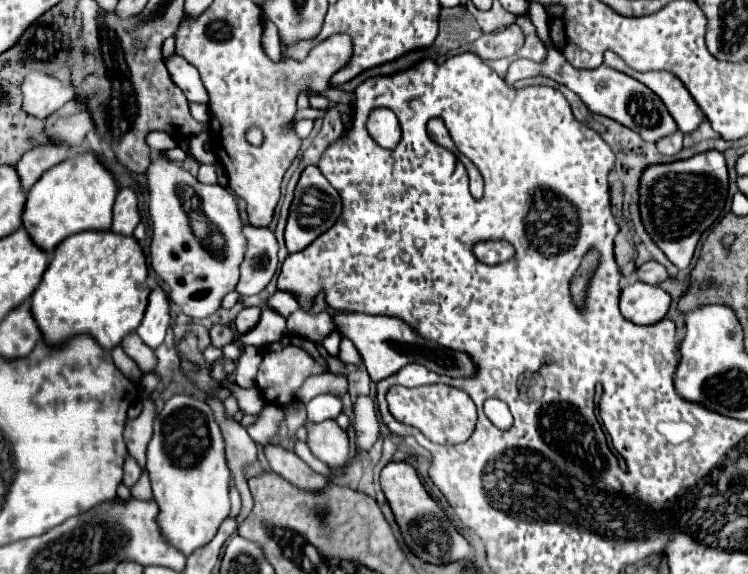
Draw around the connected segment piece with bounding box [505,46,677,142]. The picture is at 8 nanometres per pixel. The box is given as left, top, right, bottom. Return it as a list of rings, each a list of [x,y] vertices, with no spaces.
[[[549,46],[547,57],[542,63],[531,62],[531,60],[515,60],[509,66],[505,82],[509,86],[513,86],[517,80],[535,78],[535,76],[545,76],[563,84],[563,86],[567,86],[569,90],[573,90],[581,98],[581,102],[593,114],[613,118],[615,122],[631,128],[633,132],[637,132],[647,142],[657,142],[657,140],[677,132],[675,120],[671,118],[665,104],[661,102],[661,98],[655,92],[651,92],[645,84],[633,80],[631,76],[627,76],[623,72],[617,72],[609,66],[601,66],[597,70],[577,70],[577,68],[571,68],[571,64],[567,64],[567,60],[563,60],[563,54],[559,50]]]

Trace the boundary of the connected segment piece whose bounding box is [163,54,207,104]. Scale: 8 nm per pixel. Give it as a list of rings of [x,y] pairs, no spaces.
[[[173,54],[169,58],[163,58],[163,64],[167,66],[171,80],[185,92],[187,100],[207,104],[207,90],[203,88],[203,82],[199,80],[197,68],[193,68],[183,56]]]

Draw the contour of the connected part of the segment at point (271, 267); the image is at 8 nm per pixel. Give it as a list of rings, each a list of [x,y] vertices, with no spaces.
[[[247,224],[243,228],[247,236],[247,256],[241,264],[241,278],[237,292],[241,296],[253,296],[265,290],[277,272],[277,240],[269,228],[255,228]]]

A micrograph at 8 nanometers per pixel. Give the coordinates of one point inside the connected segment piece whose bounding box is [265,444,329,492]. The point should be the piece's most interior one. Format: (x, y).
(287, 464)

